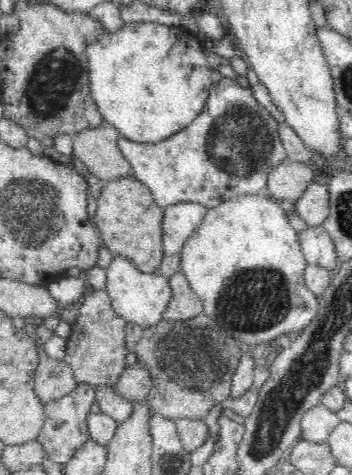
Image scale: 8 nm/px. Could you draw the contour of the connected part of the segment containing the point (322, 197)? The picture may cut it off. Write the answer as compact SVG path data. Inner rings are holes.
M313 182L301 200L295 204L296 213L309 224L315 227L325 223L330 218L330 192L326 184Z

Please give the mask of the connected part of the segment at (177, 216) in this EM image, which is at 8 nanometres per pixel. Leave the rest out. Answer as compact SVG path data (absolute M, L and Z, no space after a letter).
M180 203L164 209L163 248L166 254L179 254L192 236L193 232L202 224L207 208L198 203Z

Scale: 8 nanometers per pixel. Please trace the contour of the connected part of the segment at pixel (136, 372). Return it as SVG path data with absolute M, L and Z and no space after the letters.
M138 357L135 364L126 367L117 386L129 401L136 400L136 398L147 398L153 387L151 370L145 361Z

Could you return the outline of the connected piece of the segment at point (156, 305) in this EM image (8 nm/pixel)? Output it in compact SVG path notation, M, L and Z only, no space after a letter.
M114 254L106 269L109 297L112 309L124 321L142 326L153 327L162 323L173 295L169 279L158 272L142 272L129 258Z

